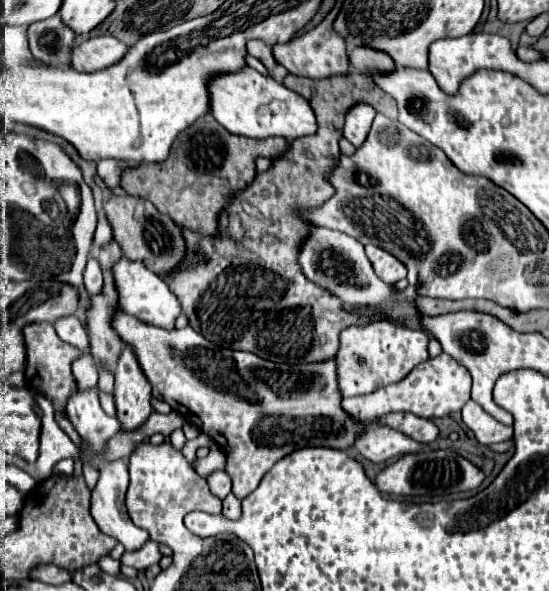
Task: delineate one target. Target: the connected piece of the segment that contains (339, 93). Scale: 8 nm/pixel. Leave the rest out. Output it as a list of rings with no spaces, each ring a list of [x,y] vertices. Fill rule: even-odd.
[[[359,71],[321,81],[287,73],[283,83],[311,103],[319,121],[317,133],[297,139],[283,159],[273,161],[269,171],[257,173],[255,181],[219,217],[219,237],[211,239],[183,229],[187,255],[177,275],[163,279],[181,299],[189,325],[211,343],[295,365],[335,357],[339,331],[361,325],[357,319],[363,321],[363,317],[347,313],[337,295],[329,295],[329,291],[309,283],[301,275],[301,267],[297,267],[297,239],[313,223],[301,219],[297,207],[321,207],[325,199],[331,199],[333,185],[329,183],[329,175],[341,155],[339,139],[343,137],[349,109],[357,103],[367,103],[377,113],[397,119],[397,105],[391,95],[385,91],[379,93],[371,77]],[[251,253],[257,259],[251,259]]]

